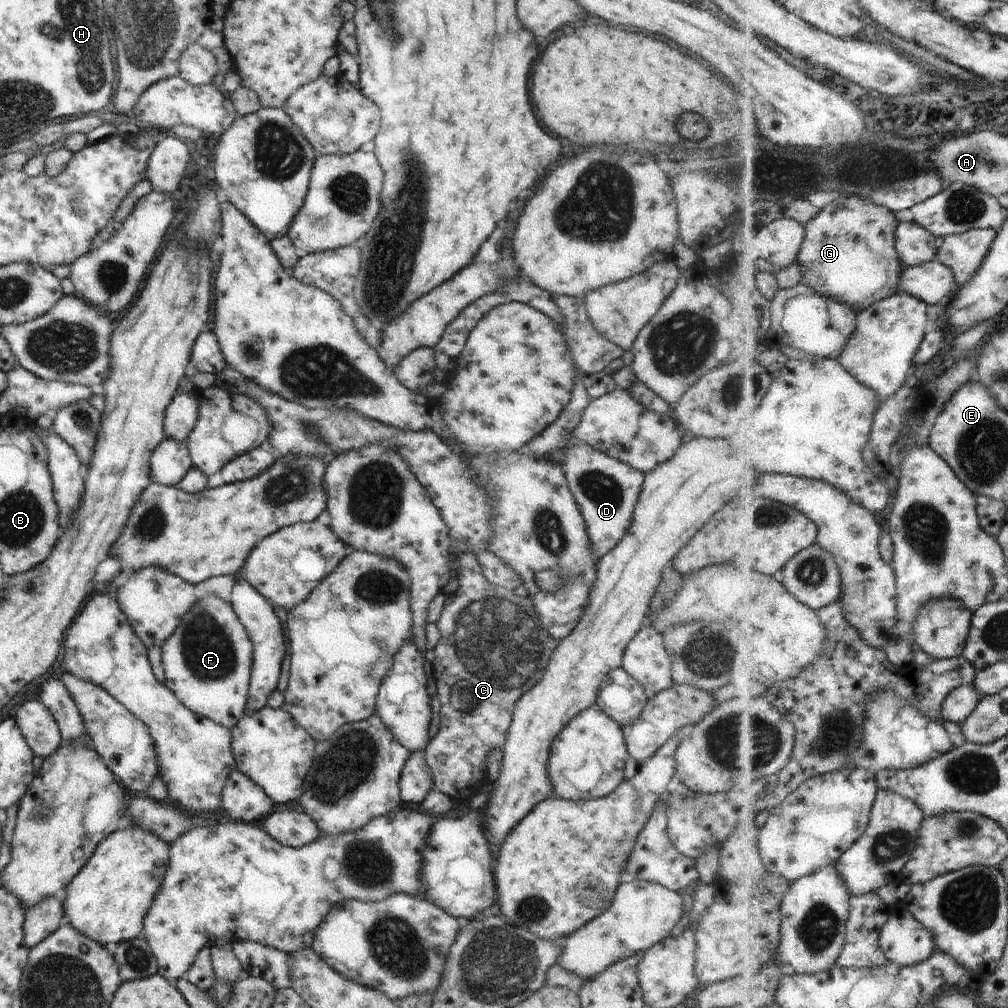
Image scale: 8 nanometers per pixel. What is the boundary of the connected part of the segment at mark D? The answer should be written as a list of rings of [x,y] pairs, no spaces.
[[[568,443],[565,448],[563,454],[560,454],[558,463],[565,474],[568,488],[581,510],[587,526],[589,544],[599,562],[620,542],[630,528],[644,475],[590,445]]]

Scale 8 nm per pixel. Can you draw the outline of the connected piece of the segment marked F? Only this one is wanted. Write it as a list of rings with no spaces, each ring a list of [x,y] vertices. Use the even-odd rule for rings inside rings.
[[[217,596],[198,599],[161,646],[163,683],[197,715],[231,729],[245,715],[253,646],[232,605]]]

